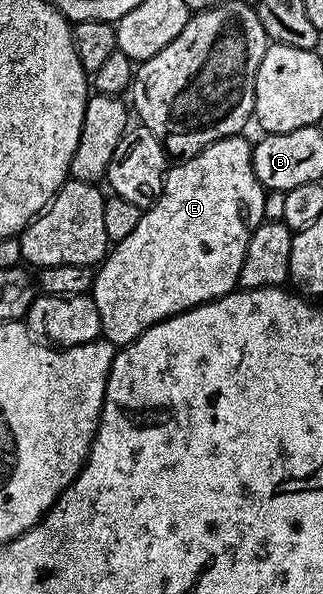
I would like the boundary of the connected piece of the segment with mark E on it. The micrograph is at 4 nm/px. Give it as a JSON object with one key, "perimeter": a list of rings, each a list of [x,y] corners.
{"perimeter":[[[238,135],[228,137],[222,141],[216,141],[193,157],[178,160],[174,164],[177,166],[174,169],[172,166],[166,172],[165,189],[161,192],[161,198],[142,212],[135,231],[131,231],[131,235],[127,235],[127,239],[116,242],[109,252],[105,254],[105,260],[96,266],[93,274],[91,296],[101,316],[100,336],[104,340],[111,342],[113,346],[129,345],[135,339],[139,339],[139,335],[143,335],[143,331],[147,331],[155,323],[165,321],[169,317],[174,317],[180,313],[186,313],[197,305],[206,305],[209,301],[218,301],[220,297],[226,297],[227,294],[234,292],[238,288],[237,280],[239,279],[239,271],[243,267],[243,255],[247,255],[247,243],[251,243],[251,235],[265,220],[263,203],[267,192],[265,186],[259,183],[259,179],[253,170],[253,145],[250,142],[245,142],[243,138],[244,136]]]}

